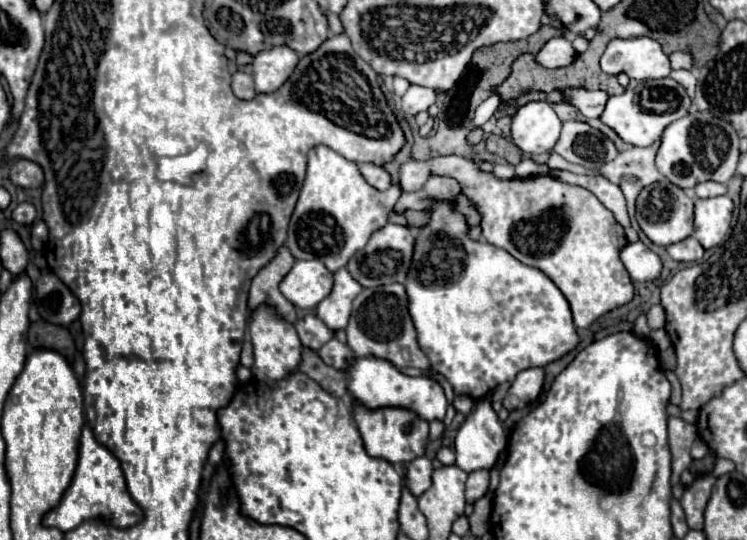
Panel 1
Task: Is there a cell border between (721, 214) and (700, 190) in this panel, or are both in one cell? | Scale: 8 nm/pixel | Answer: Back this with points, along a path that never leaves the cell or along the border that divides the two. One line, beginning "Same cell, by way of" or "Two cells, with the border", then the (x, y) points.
Two cells, with the border (694, 198), (705, 199), (730, 194)

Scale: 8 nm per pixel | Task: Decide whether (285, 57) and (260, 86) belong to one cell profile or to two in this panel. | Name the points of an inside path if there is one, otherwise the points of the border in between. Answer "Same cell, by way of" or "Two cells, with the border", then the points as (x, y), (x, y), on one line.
Same cell, by way of (277, 76), (264, 80)

